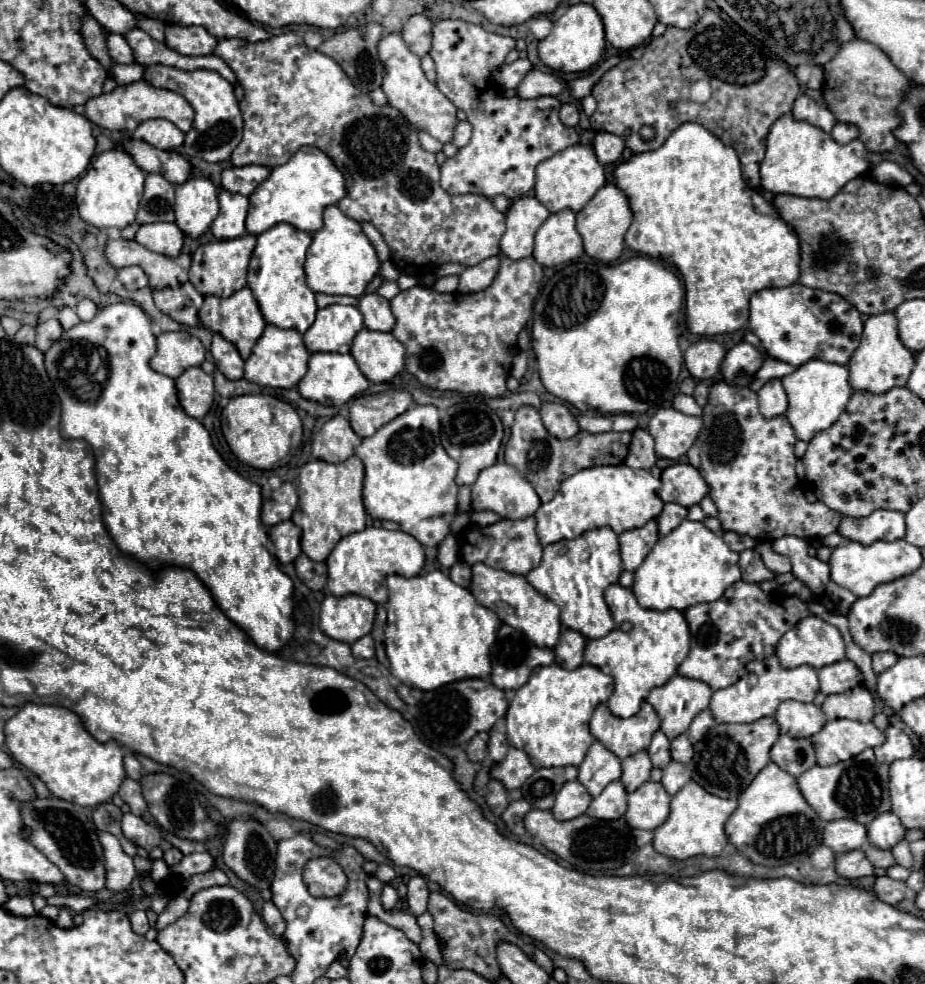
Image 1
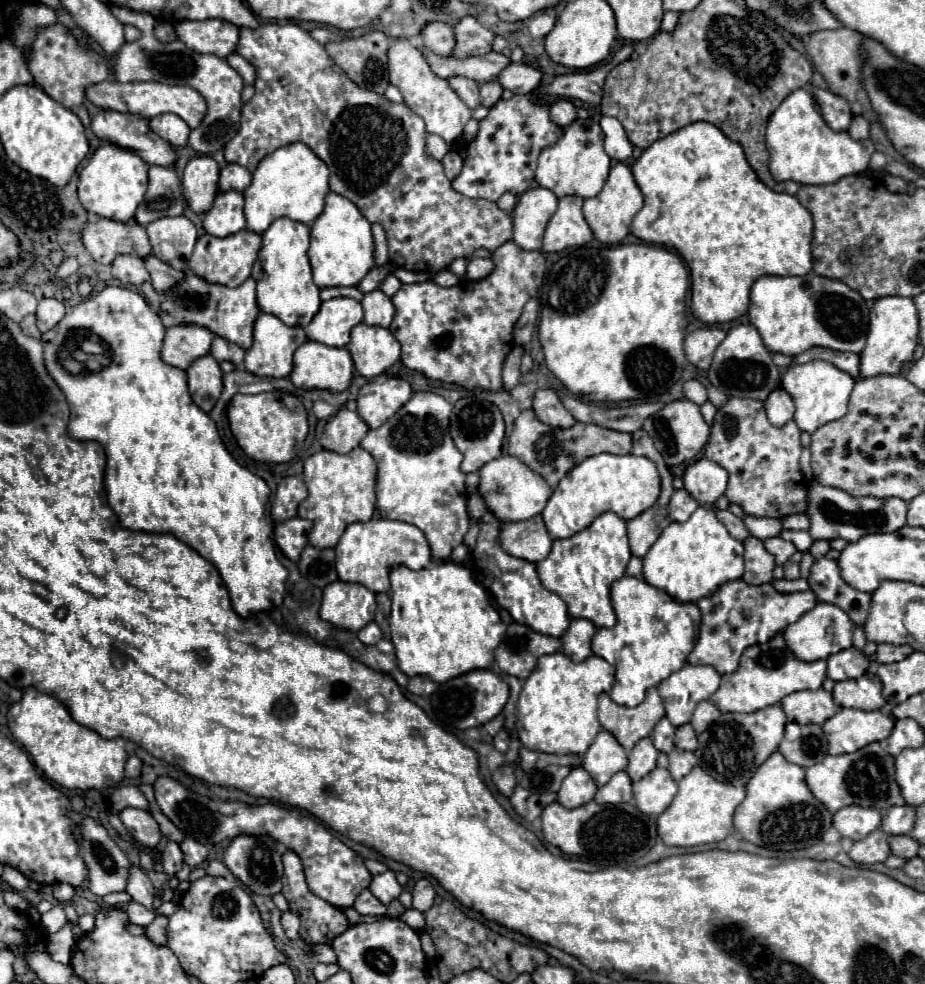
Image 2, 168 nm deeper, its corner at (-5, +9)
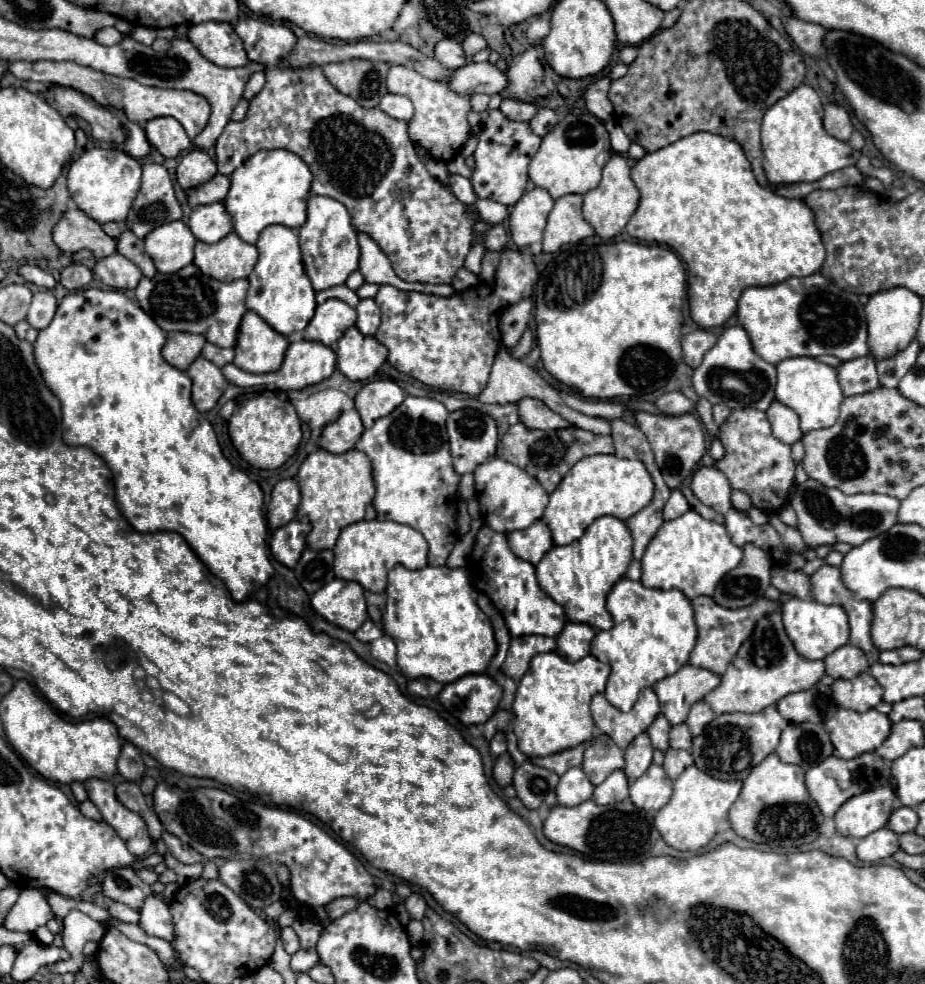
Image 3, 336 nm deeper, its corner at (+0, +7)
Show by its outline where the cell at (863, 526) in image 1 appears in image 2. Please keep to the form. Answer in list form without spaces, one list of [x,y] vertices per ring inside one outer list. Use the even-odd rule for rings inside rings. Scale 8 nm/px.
[[[812,480],[808,486],[808,508],[806,508],[806,516],[810,520],[808,534],[814,540],[844,538],[846,542],[858,542],[866,534],[896,532],[906,524],[906,510],[908,504],[900,498],[884,498],[884,500],[872,496],[856,498],[840,488],[824,486],[816,480]]]

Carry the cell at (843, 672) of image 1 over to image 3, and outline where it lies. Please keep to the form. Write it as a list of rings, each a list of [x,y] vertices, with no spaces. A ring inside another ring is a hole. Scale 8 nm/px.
[[[851,644],[837,648],[833,654],[829,654],[825,658],[825,672],[831,678],[853,680],[857,674],[865,672],[867,668],[869,668],[869,662],[867,662],[865,652],[851,646]]]

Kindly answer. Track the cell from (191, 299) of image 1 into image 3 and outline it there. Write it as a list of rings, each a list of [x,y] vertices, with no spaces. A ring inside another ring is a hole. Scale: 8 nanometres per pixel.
[[[127,230],[127,232],[123,232],[123,234],[119,236],[117,248],[119,248],[119,252],[121,252],[125,258],[129,258],[135,266],[139,266],[139,270],[143,272],[143,276],[151,278],[151,276],[157,274],[157,268],[155,268],[153,260],[147,256],[147,252],[145,252],[145,248],[143,248],[143,240],[137,238],[131,230]]]

